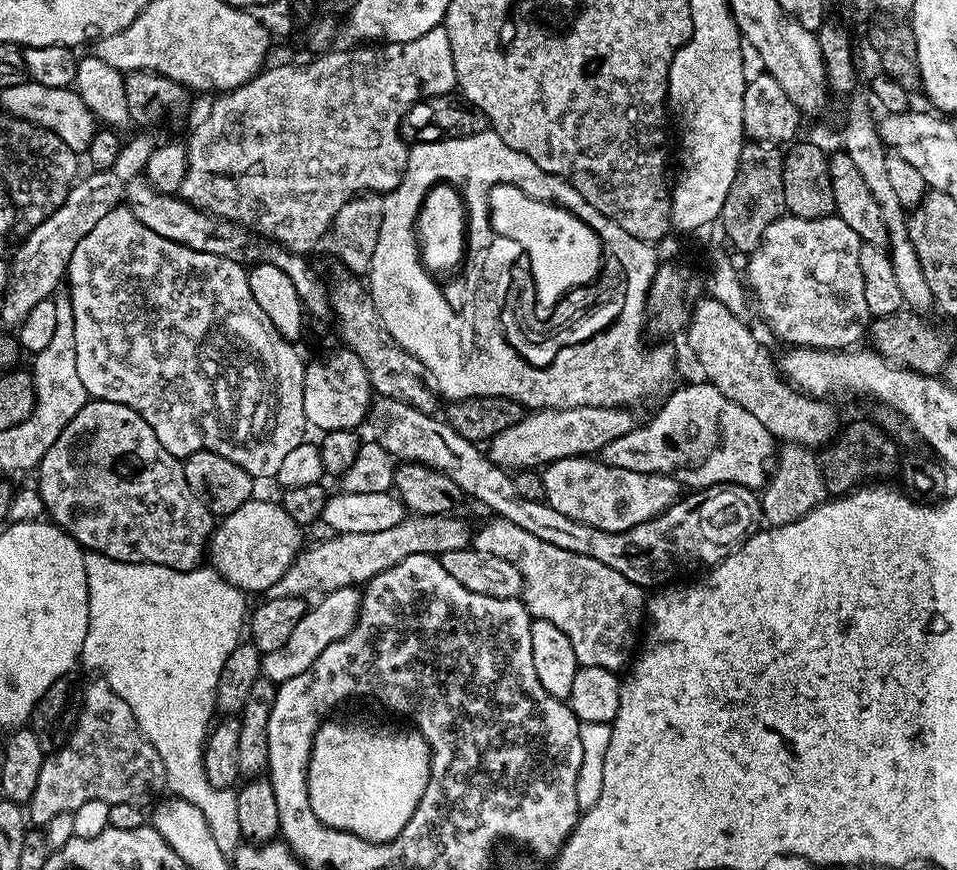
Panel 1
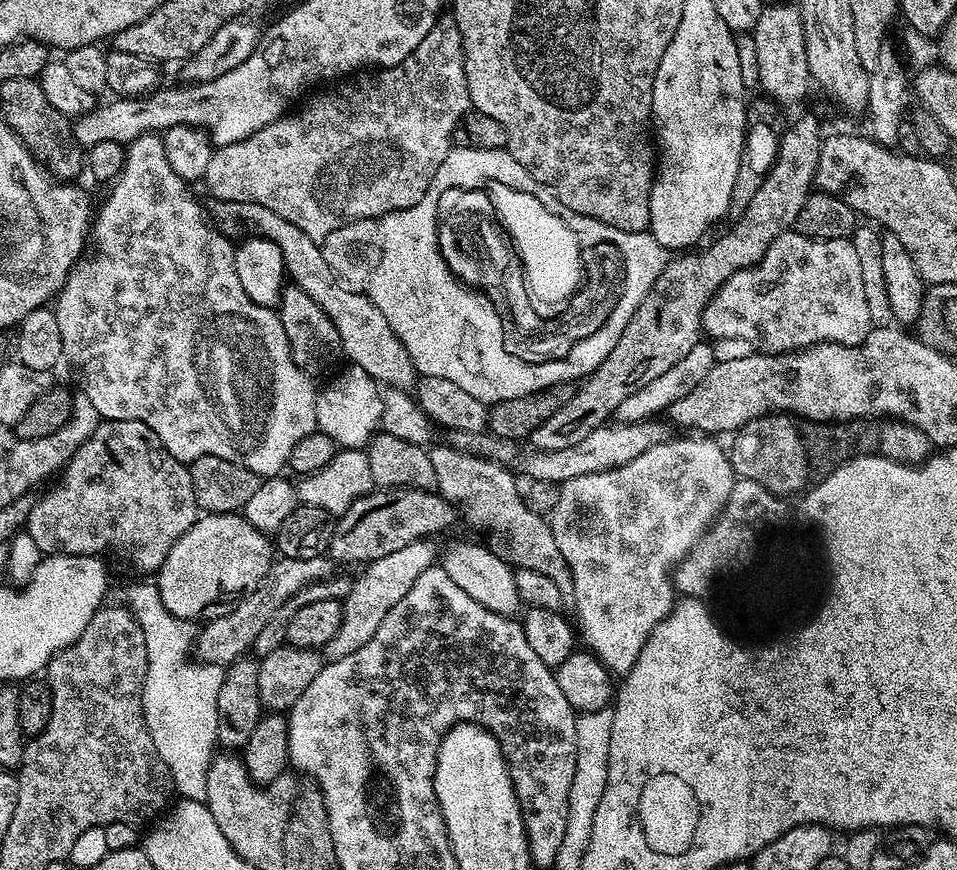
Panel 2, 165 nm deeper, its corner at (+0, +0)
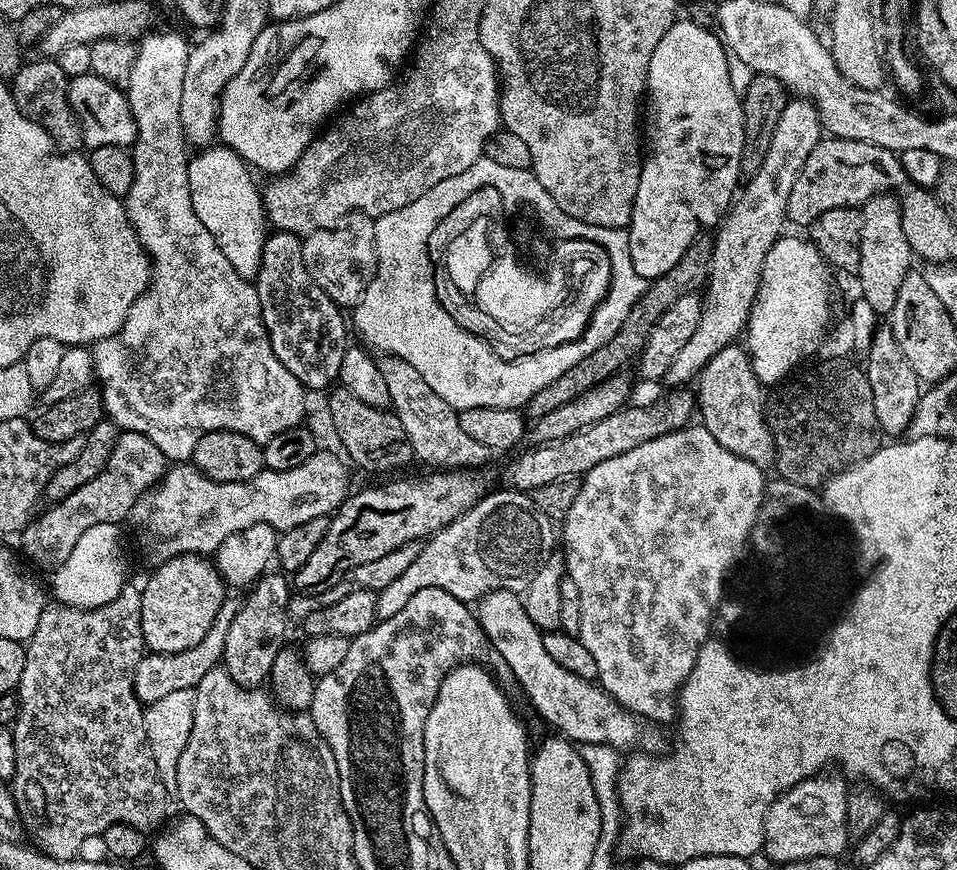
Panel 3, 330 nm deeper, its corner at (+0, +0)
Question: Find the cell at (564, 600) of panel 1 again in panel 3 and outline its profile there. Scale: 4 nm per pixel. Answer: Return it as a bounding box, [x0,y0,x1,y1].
[379,355,490,470]

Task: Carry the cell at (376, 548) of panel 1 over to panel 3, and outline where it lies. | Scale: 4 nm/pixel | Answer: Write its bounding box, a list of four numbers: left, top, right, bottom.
[132,598,239,706]

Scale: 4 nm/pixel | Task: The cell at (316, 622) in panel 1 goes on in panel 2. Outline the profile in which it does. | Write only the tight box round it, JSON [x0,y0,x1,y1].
[322,538,438,662]

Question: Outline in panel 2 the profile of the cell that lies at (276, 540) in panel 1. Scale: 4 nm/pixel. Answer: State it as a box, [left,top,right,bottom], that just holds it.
[158,512,273,622]

